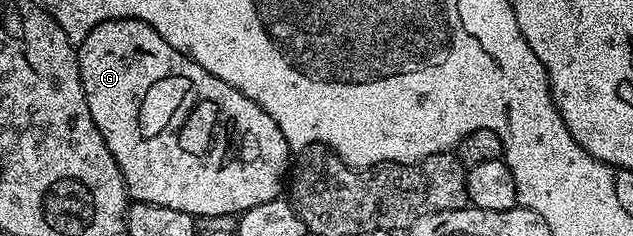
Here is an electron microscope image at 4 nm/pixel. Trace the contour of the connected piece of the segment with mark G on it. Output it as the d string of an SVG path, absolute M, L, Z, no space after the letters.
M105 20L100 26L93 28L82 39L78 48L78 65L84 86L84 98L88 98L88 110L92 110L92 122L96 122L112 158L116 158L116 166L120 166L120 174L124 178L131 201L184 210L195 218L237 217L252 206L260 206L260 202L272 202L283 195L284 181L292 164L292 150L284 134L280 134L280 126L276 126L274 119L256 102L252 102L252 98L240 94L240 90L228 86L228 82L208 74L208 70L204 70L204 66L200 66L190 56L168 46L168 42L164 42L164 38L160 38L160 34L156 34L156 30L152 30L152 26L148 26L143 20Z

